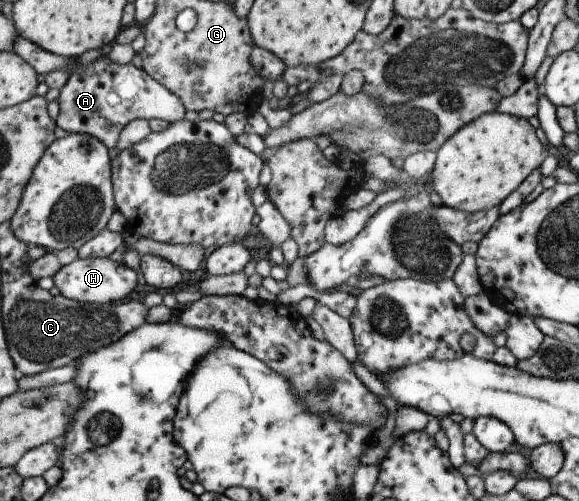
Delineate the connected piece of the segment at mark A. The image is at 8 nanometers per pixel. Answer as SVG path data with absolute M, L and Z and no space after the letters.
M102 55L92 63L78 66L59 89L59 112L55 125L70 134L86 134L98 139L106 149L112 149L124 125L132 119L159 119L177 122L183 119L185 107L177 95L153 80L144 70L132 64L112 63Z

